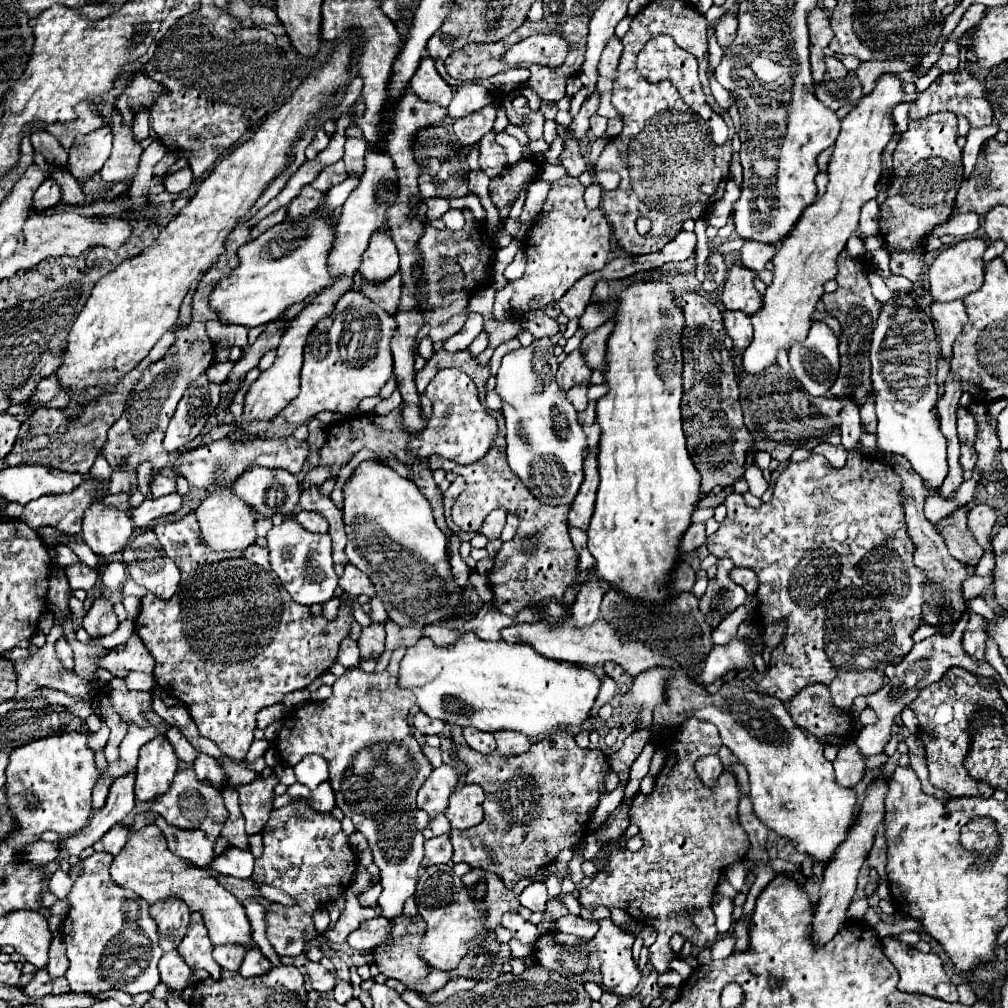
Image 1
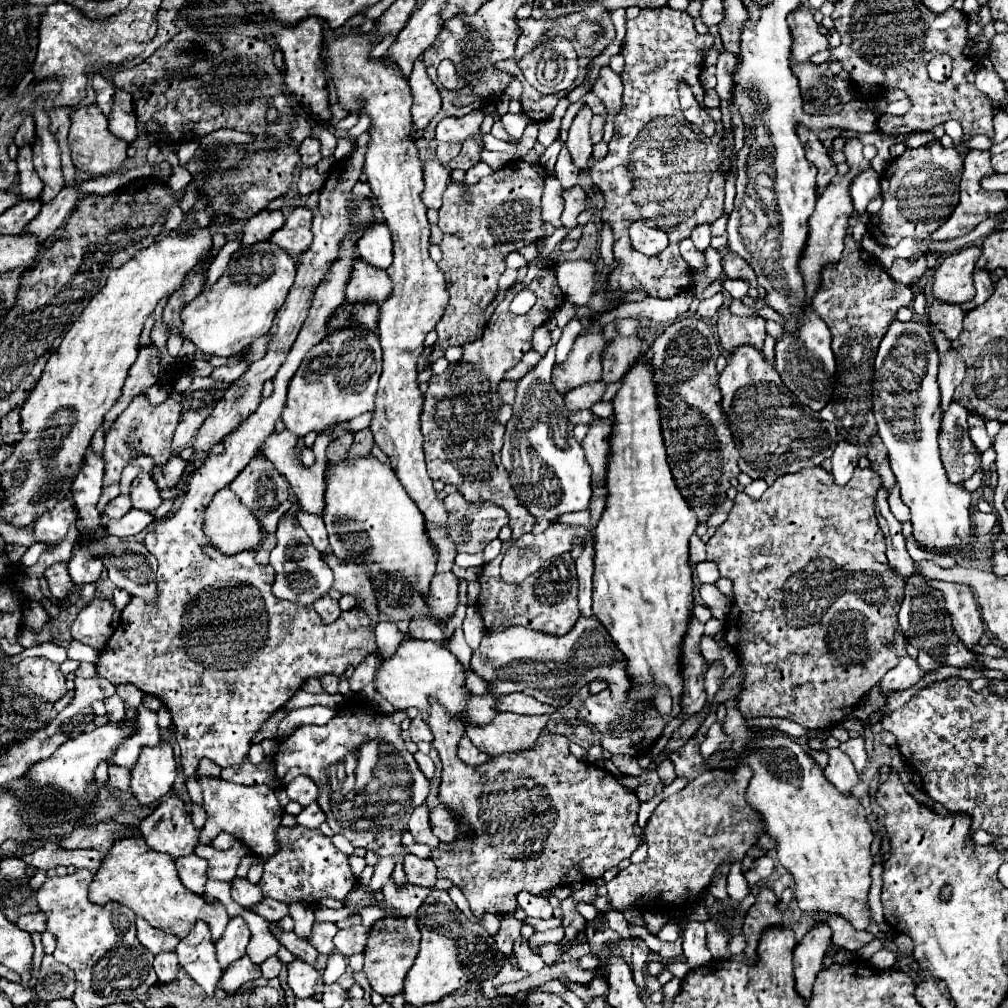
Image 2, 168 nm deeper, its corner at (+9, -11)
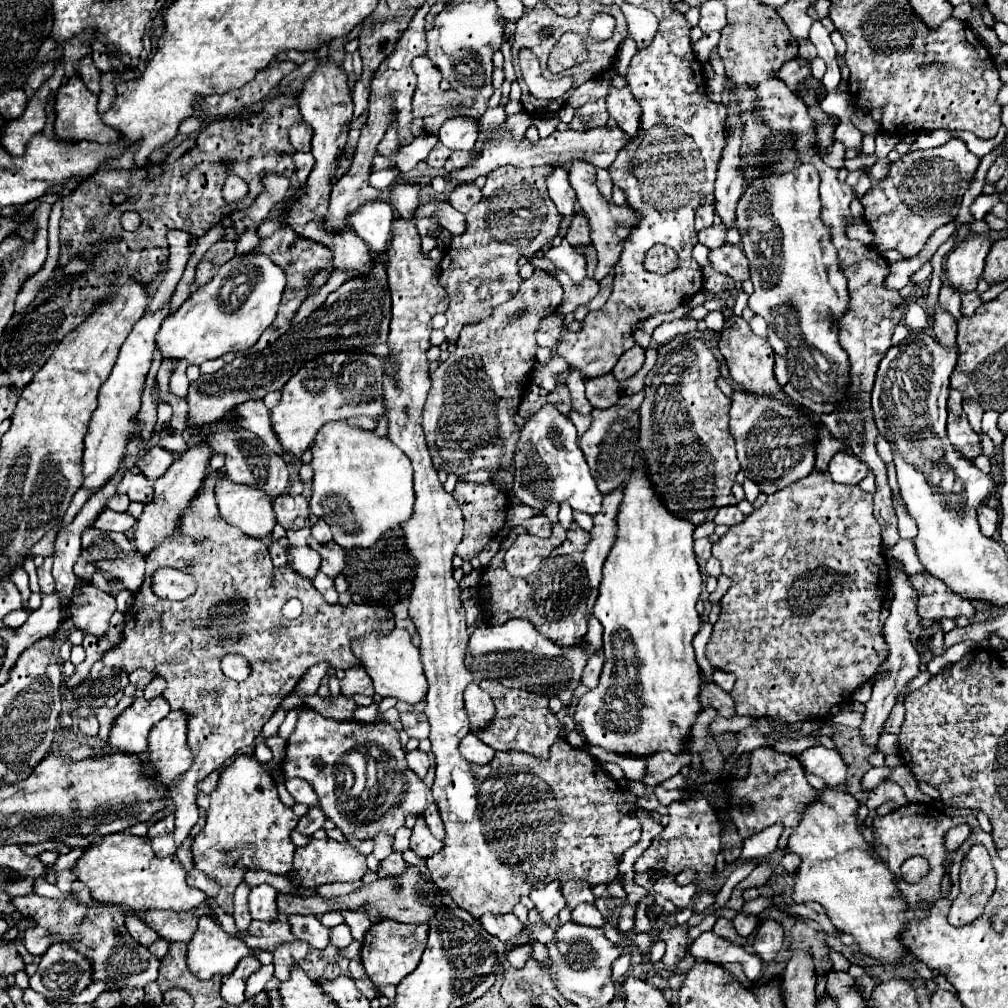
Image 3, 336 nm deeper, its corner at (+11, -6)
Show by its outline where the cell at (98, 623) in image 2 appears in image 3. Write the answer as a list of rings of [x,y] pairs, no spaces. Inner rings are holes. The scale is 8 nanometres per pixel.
[[[84,581],[80,593],[74,595],[70,605],[70,617],[76,629],[90,635],[104,635],[108,629],[108,621],[116,611],[116,599],[110,593],[104,593]]]

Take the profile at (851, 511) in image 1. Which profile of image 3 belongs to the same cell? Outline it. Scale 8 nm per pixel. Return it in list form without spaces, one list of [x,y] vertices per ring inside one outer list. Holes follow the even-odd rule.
[[[812,471],[804,479],[798,479],[796,483],[768,495],[766,503],[758,509],[754,509],[750,515],[744,517],[742,523],[730,525],[728,531],[712,545],[712,557],[716,557],[722,563],[722,573],[732,579],[732,585],[728,593],[720,601],[720,617],[714,625],[712,639],[706,645],[706,657],[712,667],[732,671],[736,675],[736,685],[730,691],[730,697],[736,703],[738,715],[748,717],[774,717],[784,719],[790,723],[796,721],[822,721],[830,715],[834,705],[848,705],[852,703],[852,693],[868,681],[882,659],[888,653],[888,645],[882,635],[882,627],[878,625],[878,615],[884,605],[884,597],[888,591],[886,585],[886,571],[888,563],[882,553],[882,537],[880,537],[880,525],[872,515],[872,493],[862,491],[858,485],[840,485],[832,481],[828,471]]]

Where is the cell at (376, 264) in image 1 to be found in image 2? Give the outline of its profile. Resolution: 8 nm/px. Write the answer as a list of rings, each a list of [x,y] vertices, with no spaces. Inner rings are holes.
[[[376,220],[368,224],[356,246],[358,246],[358,254],[368,264],[374,264],[382,270],[386,270],[392,264],[392,238],[390,238],[390,230],[386,228],[386,222]]]

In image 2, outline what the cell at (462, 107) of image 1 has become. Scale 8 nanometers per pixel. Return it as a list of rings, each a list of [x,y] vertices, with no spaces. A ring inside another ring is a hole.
[[[472,110],[470,114],[462,116],[462,118],[444,118],[436,126],[436,140],[438,142],[458,142],[458,144],[462,144],[464,140],[478,136],[482,120],[484,120],[482,110]]]

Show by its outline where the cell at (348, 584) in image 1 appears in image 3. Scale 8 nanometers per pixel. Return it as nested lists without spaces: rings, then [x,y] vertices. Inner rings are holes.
[[[312,543],[312,549],[316,549],[316,551],[322,555],[320,571],[326,573],[328,577],[334,579],[334,577],[346,567],[346,555],[344,555],[344,549],[340,549],[336,543],[326,543],[326,545]]]

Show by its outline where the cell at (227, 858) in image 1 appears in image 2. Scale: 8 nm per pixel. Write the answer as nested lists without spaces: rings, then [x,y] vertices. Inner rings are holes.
[[[236,878],[232,884],[234,884],[232,886],[232,898],[234,898],[234,902],[238,902],[246,910],[250,910],[252,906],[256,906],[264,898],[262,890],[258,886],[250,884],[248,880]]]

